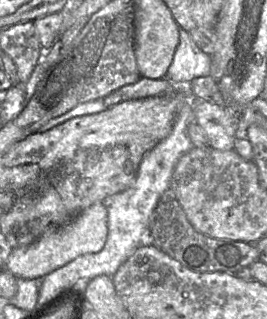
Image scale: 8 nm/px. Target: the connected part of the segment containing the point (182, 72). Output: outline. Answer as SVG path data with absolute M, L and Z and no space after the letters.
M183 28L179 29L179 44L174 53L173 60L167 70L165 76L174 86L179 86L187 90L187 84L194 78L202 76L210 76L211 57L209 54L203 52L193 41L190 33Z

